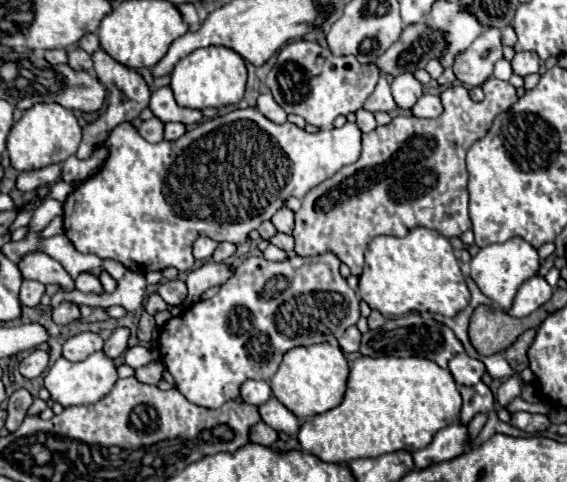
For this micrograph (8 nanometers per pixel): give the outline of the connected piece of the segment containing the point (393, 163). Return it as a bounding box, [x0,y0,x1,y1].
[294,77,516,277]

